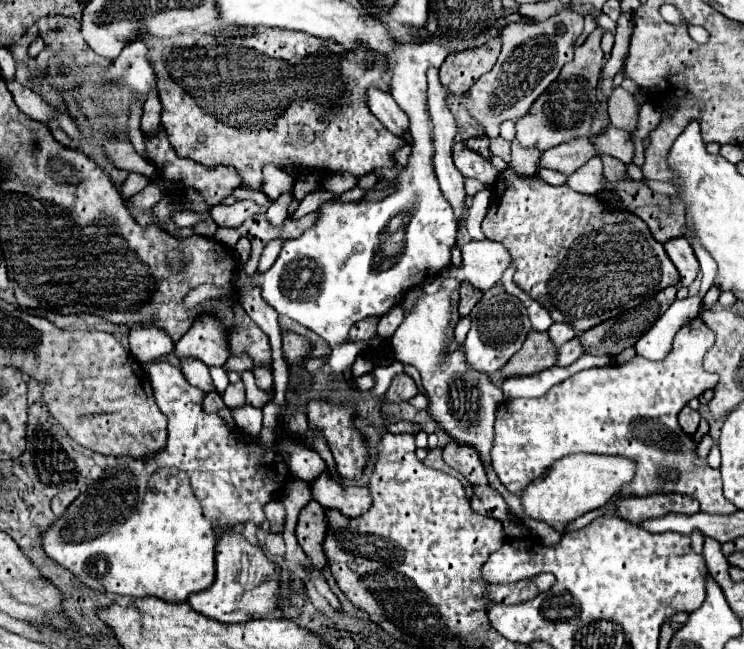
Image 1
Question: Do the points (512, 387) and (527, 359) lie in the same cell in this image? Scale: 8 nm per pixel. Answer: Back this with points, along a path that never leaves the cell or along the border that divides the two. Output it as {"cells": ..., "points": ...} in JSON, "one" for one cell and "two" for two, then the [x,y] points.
{"cells":"two","points":[[504,379],[513,378],[513,376],[532,376],[533,374],[542,372],[543,370],[547,370],[547,368],[552,368],[554,365],[556,365]]}

